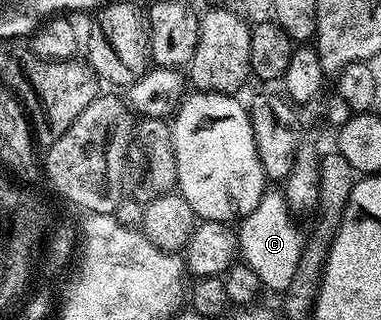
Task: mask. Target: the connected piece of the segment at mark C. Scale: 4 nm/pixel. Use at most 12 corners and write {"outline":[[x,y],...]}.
{"outline":[[267,190],[237,226],[239,256],[263,288],[289,287],[305,234]]}

